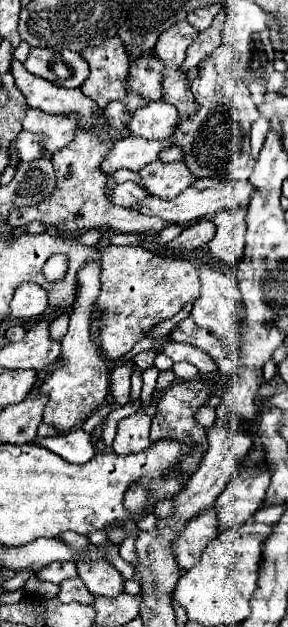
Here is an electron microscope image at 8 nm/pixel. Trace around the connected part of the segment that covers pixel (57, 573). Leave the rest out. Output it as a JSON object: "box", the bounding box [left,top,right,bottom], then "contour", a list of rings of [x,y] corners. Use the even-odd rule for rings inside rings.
{"box":[38,561,78,583],"contour":[[[64,561],[64,563],[50,563],[46,565],[46,569],[40,569],[38,571],[38,579],[42,581],[50,581],[50,583],[62,583],[66,579],[72,579],[76,577],[78,571],[76,571],[76,561]]]}

